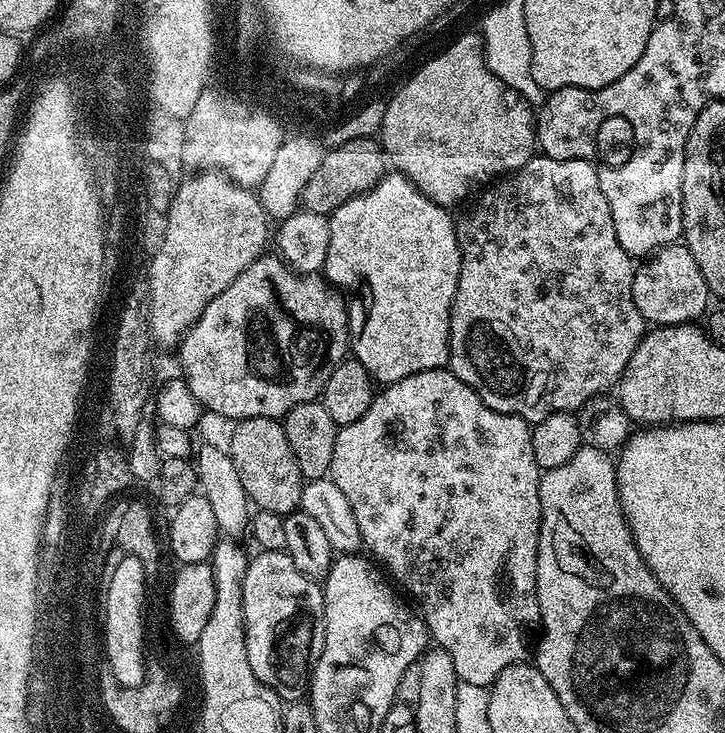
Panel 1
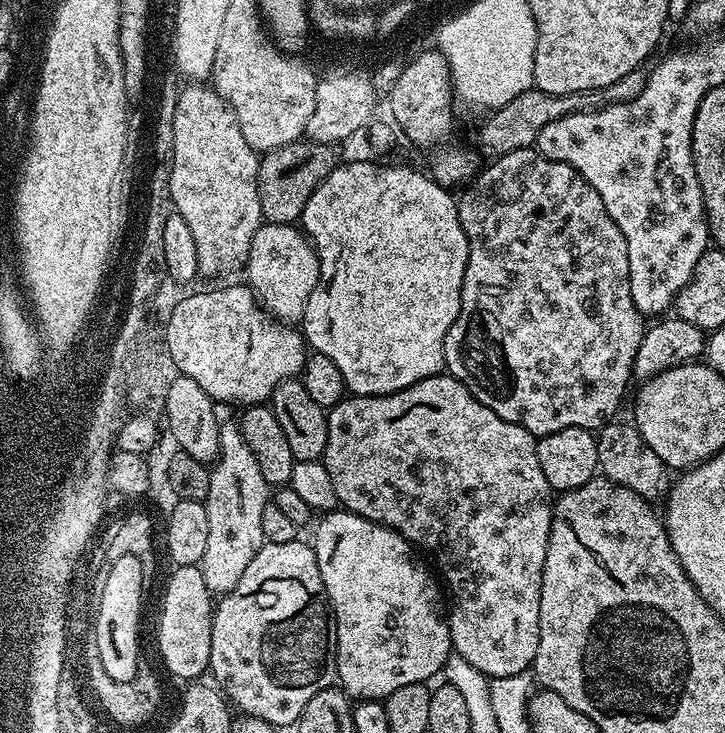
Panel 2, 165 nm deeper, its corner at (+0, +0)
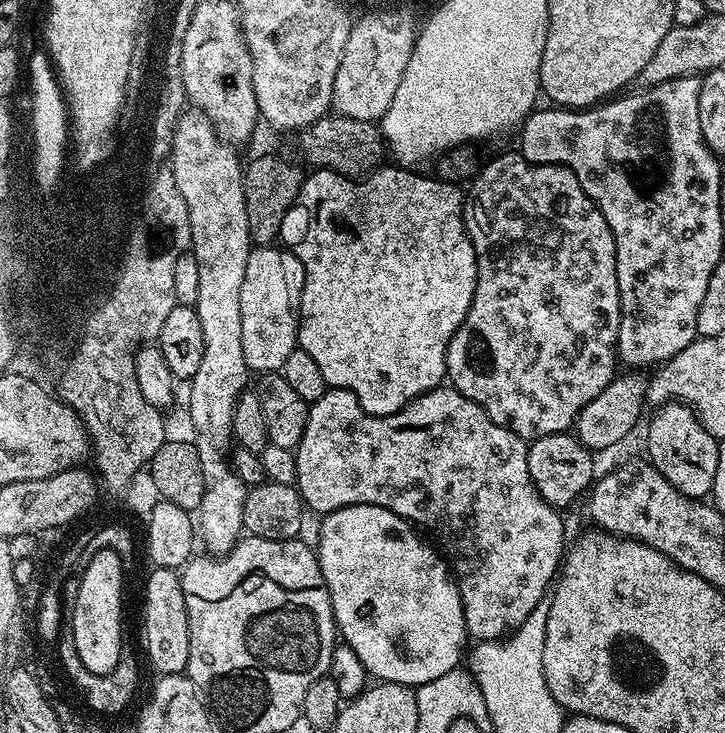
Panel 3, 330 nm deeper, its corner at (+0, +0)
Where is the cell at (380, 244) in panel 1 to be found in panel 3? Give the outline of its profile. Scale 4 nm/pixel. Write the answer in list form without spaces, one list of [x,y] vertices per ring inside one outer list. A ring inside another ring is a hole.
[[[381,166],[363,178],[343,176],[331,172],[329,168],[317,168],[309,171],[300,187],[299,207],[304,207],[308,215],[308,229],[296,248],[296,256],[304,267],[304,285],[298,288],[298,327],[296,338],[298,346],[314,358],[318,370],[322,370],[322,378],[326,378],[329,388],[350,390],[354,398],[371,416],[394,414],[405,408],[414,398],[432,388],[441,387],[445,383],[448,371],[448,347],[466,314],[470,310],[470,302],[476,289],[476,255],[474,246],[468,237],[468,228],[464,224],[464,205],[466,196],[460,192],[455,183],[428,176],[419,176],[419,171],[409,170],[404,166]]]

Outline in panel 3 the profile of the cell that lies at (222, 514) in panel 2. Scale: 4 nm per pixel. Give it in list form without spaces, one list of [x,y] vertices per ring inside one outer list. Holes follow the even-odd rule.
[[[184,110],[176,124],[171,145],[171,163],[174,181],[190,210],[190,230],[192,247],[190,255],[198,262],[198,298],[195,310],[202,322],[202,362],[192,375],[188,388],[187,412],[194,420],[196,431],[196,449],[202,462],[204,475],[204,493],[198,509],[198,536],[212,554],[223,554],[231,550],[242,539],[244,518],[242,510],[246,506],[246,494],[249,485],[238,476],[231,463],[226,459],[234,437],[232,419],[236,409],[236,400],[249,387],[250,373],[246,358],[242,354],[242,278],[246,278],[246,258],[253,250],[250,222],[246,218],[246,194],[244,193],[244,168],[242,160],[236,157],[231,143],[216,133],[216,128],[199,110]]]

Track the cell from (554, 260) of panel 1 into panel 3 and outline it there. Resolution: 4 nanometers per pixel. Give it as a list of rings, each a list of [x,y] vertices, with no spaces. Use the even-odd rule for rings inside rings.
[[[512,150],[494,157],[483,168],[484,165],[467,185],[469,188],[466,188],[464,205],[464,224],[468,228],[468,237],[476,255],[476,289],[470,302],[470,310],[462,326],[458,326],[448,347],[446,376],[451,387],[457,388],[466,398],[482,406],[485,414],[494,422],[498,422],[498,426],[509,428],[525,442],[531,442],[550,434],[568,432],[575,425],[576,416],[582,410],[582,406],[586,406],[586,402],[592,401],[593,398],[598,398],[598,394],[602,394],[602,390],[606,390],[608,383],[617,375],[616,343],[620,329],[620,295],[616,273],[616,243],[614,234],[610,234],[606,218],[602,218],[602,210],[598,210],[598,206],[586,194],[586,190],[582,190],[578,178],[566,166],[529,164],[528,159],[520,155],[519,151]]]

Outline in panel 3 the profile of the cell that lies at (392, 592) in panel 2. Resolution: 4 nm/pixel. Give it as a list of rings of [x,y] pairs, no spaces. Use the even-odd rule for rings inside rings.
[[[377,504],[346,506],[321,520],[320,545],[314,551],[330,594],[336,630],[339,639],[358,654],[369,677],[386,684],[419,686],[457,667],[470,637],[460,589],[445,557],[431,543],[423,544],[421,533],[409,521]]]

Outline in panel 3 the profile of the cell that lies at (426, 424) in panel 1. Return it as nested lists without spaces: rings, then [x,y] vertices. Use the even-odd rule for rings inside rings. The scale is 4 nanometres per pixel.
[[[451,386],[432,388],[428,392],[423,392],[418,398],[411,400],[402,410],[385,416],[371,416],[369,412],[362,410],[358,398],[354,398],[354,394],[350,394],[350,390],[329,388],[326,394],[322,394],[322,398],[318,398],[318,402],[308,405],[306,430],[302,434],[299,446],[294,450],[294,455],[296,457],[294,487],[299,492],[300,499],[311,511],[313,508],[314,511],[320,512],[319,514],[327,514],[355,504],[377,504],[383,508],[389,508],[403,520],[419,526],[421,529],[429,528],[436,535],[437,541],[435,540],[435,543],[442,549],[443,555],[458,581],[468,635],[477,641],[504,640],[509,633],[522,626],[522,622],[526,621],[530,610],[537,605],[538,600],[549,591],[550,585],[557,579],[558,569],[566,551],[564,520],[560,517],[563,515],[544,501],[530,478],[528,444],[509,428],[498,426],[498,422],[494,422],[485,414],[482,406],[478,406],[470,398],[466,398],[457,388]]]

